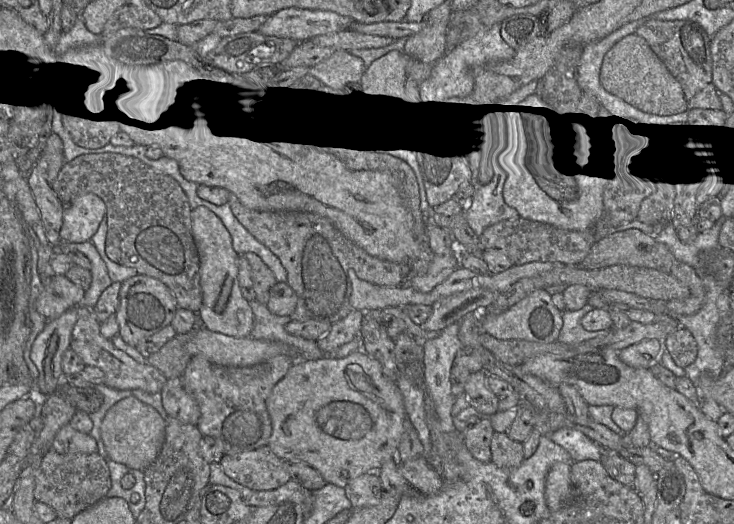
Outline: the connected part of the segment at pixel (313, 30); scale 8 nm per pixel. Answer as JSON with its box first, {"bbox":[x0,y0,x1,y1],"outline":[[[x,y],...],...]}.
{"bbox":[258,7,356,42],"outline":[[[291,7],[269,16],[258,31],[266,36],[303,42],[316,36],[348,30],[353,23],[356,22],[350,17],[332,11]]]}

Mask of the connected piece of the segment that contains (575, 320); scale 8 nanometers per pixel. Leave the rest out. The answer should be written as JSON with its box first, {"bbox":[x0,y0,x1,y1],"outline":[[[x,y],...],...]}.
{"bbox":[557,303,612,345],"outline":[[[587,303],[579,310],[563,311],[563,325],[557,341],[568,345],[575,345],[586,342],[592,338],[607,336],[612,329],[611,327],[598,331],[587,331],[581,325],[581,318],[594,308],[594,306]]]}

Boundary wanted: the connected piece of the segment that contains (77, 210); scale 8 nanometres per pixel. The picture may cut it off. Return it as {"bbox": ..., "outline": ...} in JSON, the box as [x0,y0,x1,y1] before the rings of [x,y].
{"bbox":[61,193,107,242],"outline":[[[84,193],[65,205],[61,242],[86,242],[96,233],[107,207],[103,199],[94,193]]]}

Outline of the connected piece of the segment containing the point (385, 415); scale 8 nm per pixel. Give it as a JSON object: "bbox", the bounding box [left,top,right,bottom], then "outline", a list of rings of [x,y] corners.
{"bbox":[266,350,407,487],"outline":[[[359,350],[342,358],[323,357],[312,361],[296,360],[286,375],[273,387],[266,401],[272,423],[272,434],[267,446],[282,460],[302,461],[317,470],[323,479],[330,484],[345,487],[352,479],[368,472],[377,472],[389,458],[397,457],[397,448],[405,428],[407,414],[402,394],[396,380],[388,378],[381,364],[364,351]]]}

